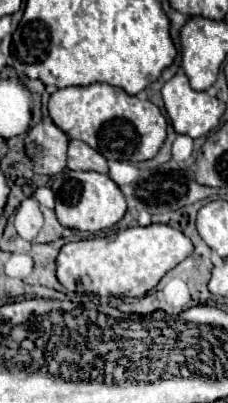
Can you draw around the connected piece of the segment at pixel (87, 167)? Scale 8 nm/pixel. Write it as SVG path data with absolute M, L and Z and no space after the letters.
M74 139L70 141L70 147L68 147L68 169L108 173L108 161L84 141Z

